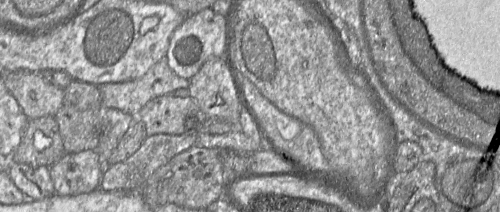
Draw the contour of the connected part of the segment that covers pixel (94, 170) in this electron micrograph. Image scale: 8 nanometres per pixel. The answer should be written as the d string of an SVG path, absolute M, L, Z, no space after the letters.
M95 150L67 153L50 167L55 193L71 196L99 188L104 163Z

